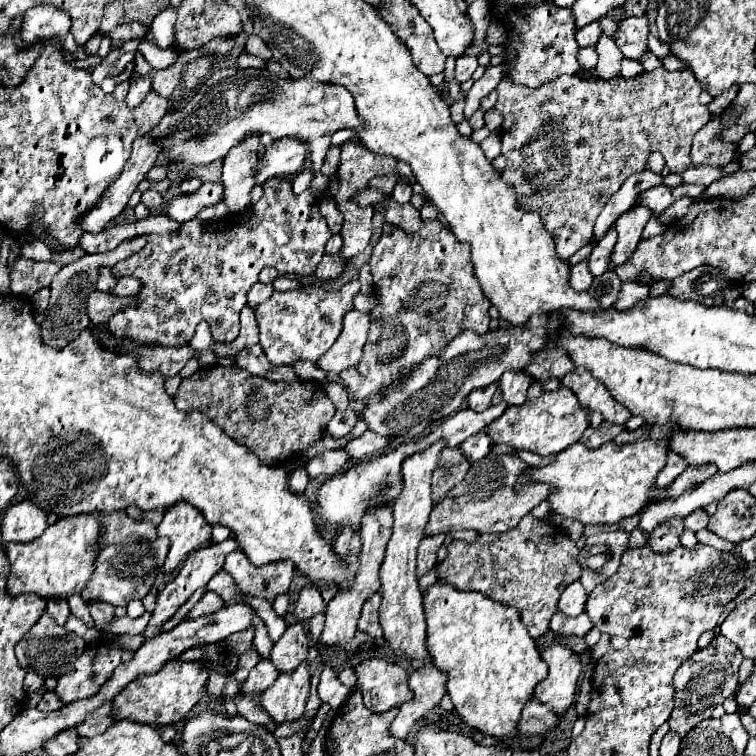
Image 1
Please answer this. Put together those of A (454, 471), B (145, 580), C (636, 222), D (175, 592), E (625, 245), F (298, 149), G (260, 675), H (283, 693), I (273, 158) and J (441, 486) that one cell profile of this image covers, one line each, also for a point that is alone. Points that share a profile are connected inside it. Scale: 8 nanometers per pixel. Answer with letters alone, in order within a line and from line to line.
A J
B
C E
D
F I
G
H

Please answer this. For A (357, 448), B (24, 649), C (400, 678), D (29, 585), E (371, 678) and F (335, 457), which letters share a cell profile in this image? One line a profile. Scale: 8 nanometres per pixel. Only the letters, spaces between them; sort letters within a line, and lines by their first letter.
A
B
C E
D
F

